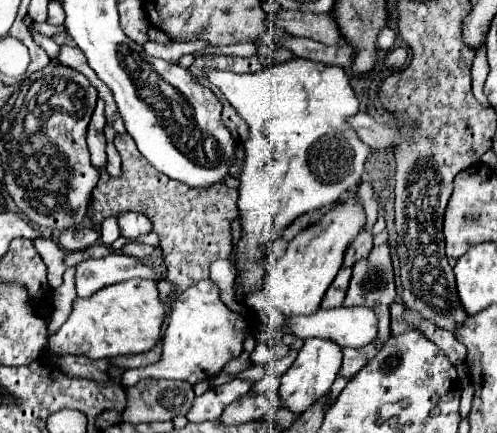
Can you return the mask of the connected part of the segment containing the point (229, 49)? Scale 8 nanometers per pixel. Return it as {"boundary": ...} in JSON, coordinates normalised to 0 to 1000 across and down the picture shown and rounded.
{"boundary":[[[499,97],[499,102],[467,102],[467,106],[431,106],[423,115],[410,120],[427,120],[427,125],[455,125],[455,129],[515,129],[515,102]]]}

